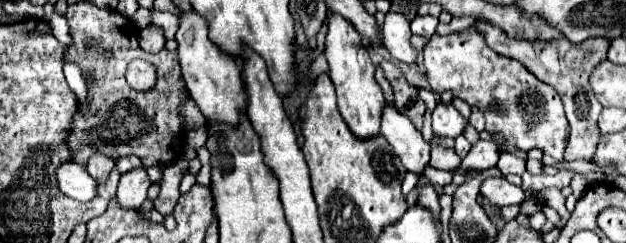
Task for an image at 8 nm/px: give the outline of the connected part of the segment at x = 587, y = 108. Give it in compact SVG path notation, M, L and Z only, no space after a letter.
M474 22L472 28L484 36L486 44L494 52L504 54L508 58L516 58L532 74L536 74L538 80L542 80L558 90L558 94L562 96L564 108L566 108L566 118L570 122L570 142L568 142L564 160L580 158L586 162L594 162L596 146L600 142L600 130L596 130L596 122L598 122L602 104L598 102L596 94L592 92L590 76L592 76L592 70L600 62L606 60L610 40L608 38L588 38L582 44L570 44L566 38L560 38L556 42L528 42L528 40L512 40L500 28L496 28L488 22Z

